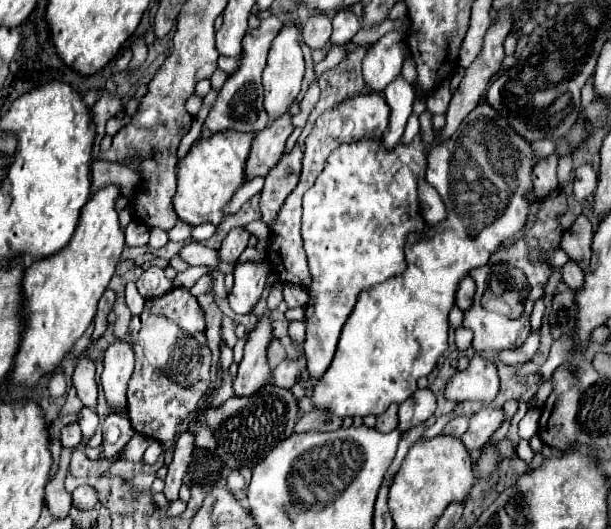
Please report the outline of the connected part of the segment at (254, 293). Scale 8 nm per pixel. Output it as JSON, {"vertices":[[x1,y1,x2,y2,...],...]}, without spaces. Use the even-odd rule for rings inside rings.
{"vertices":[[241,263,235,267,235,285,229,295,229,305,239,315,249,315,265,289,269,265,267,263]]}

